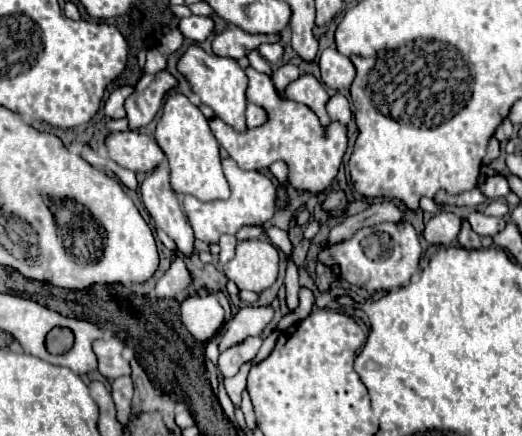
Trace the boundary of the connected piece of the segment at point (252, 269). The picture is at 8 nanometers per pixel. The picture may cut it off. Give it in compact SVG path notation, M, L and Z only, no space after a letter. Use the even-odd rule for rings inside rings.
M264 240L238 242L234 258L224 264L224 274L240 290L262 292L278 276L278 250Z

